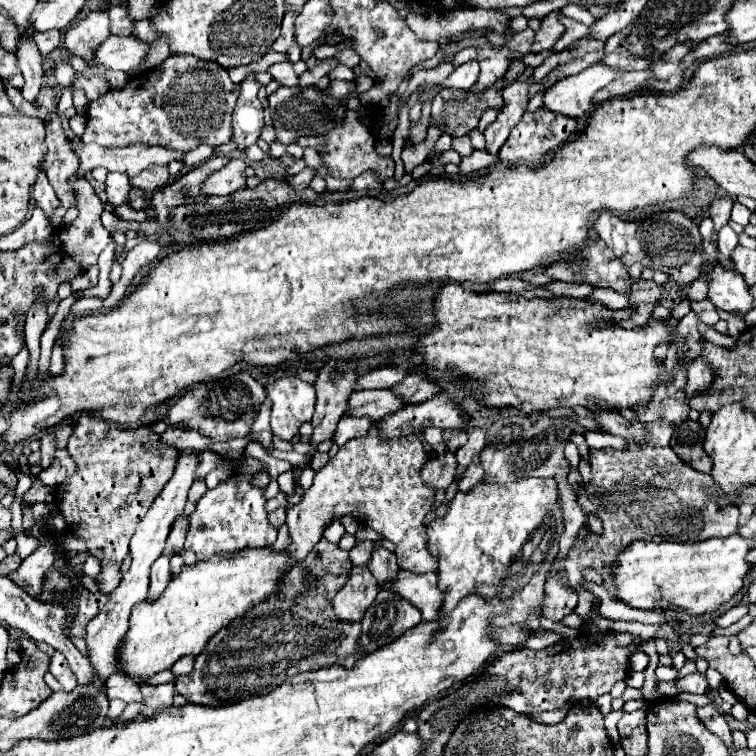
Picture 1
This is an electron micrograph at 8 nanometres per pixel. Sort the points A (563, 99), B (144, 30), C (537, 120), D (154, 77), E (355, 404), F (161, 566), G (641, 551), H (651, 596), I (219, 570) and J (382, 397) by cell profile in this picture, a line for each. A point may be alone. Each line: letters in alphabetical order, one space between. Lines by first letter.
A
B
C
D
E J
F
G H
I

